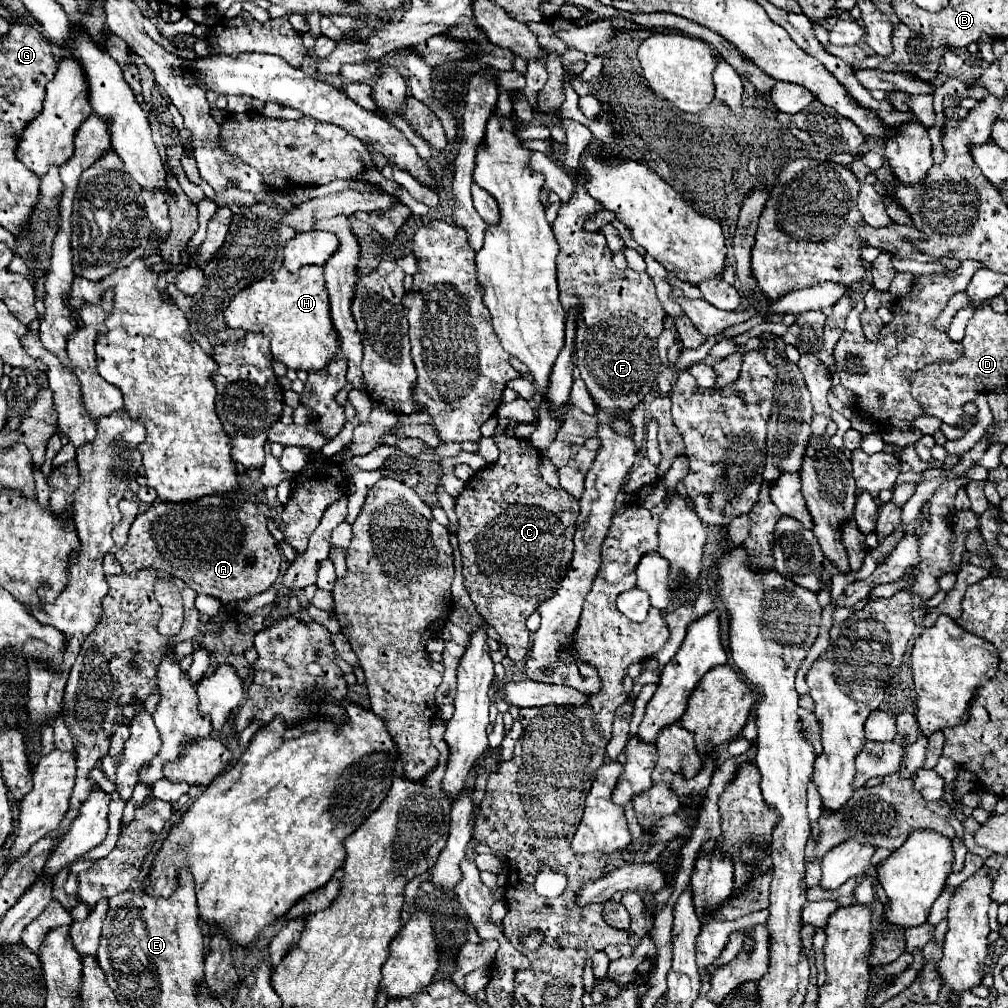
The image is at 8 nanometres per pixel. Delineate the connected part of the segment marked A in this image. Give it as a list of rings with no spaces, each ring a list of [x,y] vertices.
[[[205,496],[195,502],[155,502],[149,510],[141,512],[129,530],[127,544],[115,554],[123,572],[137,572],[141,568],[155,568],[165,576],[183,580],[197,594],[209,594],[223,604],[249,600],[255,594],[275,584],[279,576],[281,556],[275,538],[267,530],[267,518],[253,502],[229,496]]]

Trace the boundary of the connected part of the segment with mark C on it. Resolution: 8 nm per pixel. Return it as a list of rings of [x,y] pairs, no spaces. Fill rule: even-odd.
[[[495,434],[493,440],[501,452],[499,460],[477,470],[475,476],[465,482],[463,492],[457,496],[457,540],[463,556],[465,588],[477,612],[501,636],[507,646],[507,656],[513,662],[521,662],[527,656],[531,638],[525,620],[537,610],[537,606],[541,606],[545,598],[551,598],[551,594],[557,592],[561,578],[565,578],[565,570],[569,570],[569,562],[573,558],[573,530],[575,518],[579,514],[579,500],[573,498],[567,490],[553,488],[543,480],[537,468],[541,454],[531,446],[531,442],[505,434]]]

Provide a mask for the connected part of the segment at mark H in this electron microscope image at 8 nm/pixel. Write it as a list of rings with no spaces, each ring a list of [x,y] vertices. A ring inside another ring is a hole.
[[[305,266],[295,274],[281,268],[261,282],[247,286],[229,302],[225,324],[229,328],[243,328],[267,336],[271,342],[271,356],[293,370],[321,370],[337,352],[337,334],[329,316],[323,266]]]

